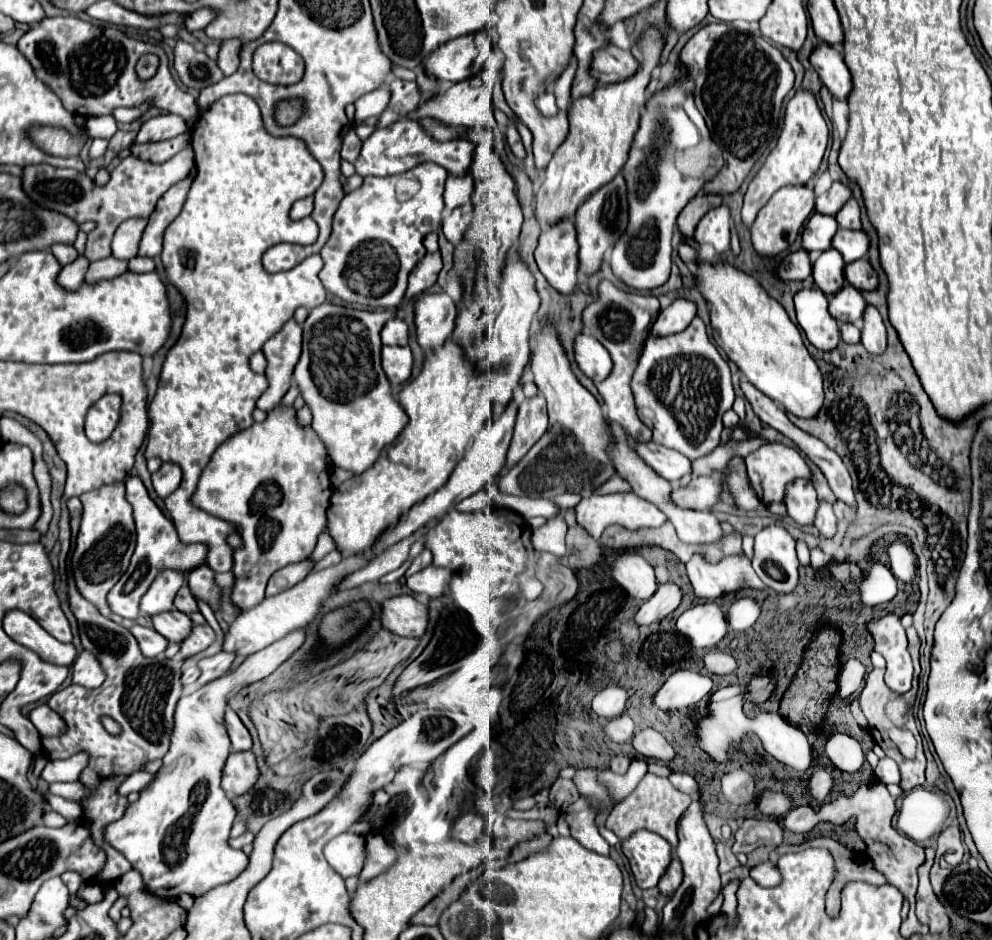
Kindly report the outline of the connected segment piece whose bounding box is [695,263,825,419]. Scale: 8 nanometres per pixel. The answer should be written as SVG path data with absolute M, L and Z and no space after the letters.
M717 263L717 265L697 265L695 275L699 277L699 287L703 297L711 303L711 327L713 327L713 339L715 343L727 353L727 357L741 369L741 373L747 377L751 385L755 385L761 393L765 393L769 399L773 399L777 405L783 407L785 413L791 413L795 417L813 419L817 417L821 405L823 405L823 375L809 355L809 351L803 345L799 329L791 323L785 309L765 293L765 289L743 271L735 269L729 263Z

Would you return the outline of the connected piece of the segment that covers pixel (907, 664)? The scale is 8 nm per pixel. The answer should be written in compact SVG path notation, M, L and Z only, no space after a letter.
M891 613L885 617L871 619L867 623L867 631L875 641L875 651L879 651L887 659L885 683L897 693L907 693L911 689L913 663L907 651L905 629L899 617Z

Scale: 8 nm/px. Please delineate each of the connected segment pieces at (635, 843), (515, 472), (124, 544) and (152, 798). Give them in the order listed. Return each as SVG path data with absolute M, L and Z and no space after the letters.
M639 829L621 843L621 851L629 859L639 889L657 887L661 875L671 863L671 845L653 831Z
M545 323L543 327L535 329L533 341L531 371L535 385L547 399L549 429L531 447L531 451L505 477L501 477L499 489L509 495L545 499L553 499L561 493L577 493L587 497L613 475L617 475L615 465L607 455L607 449L615 447L615 437L611 435L609 423L597 399L573 375L565 349L553 333L553 327Z
M123 483L103 485L97 491L89 491L79 497L83 503L81 529L77 535L75 551L71 555L73 577L81 595L97 607L97 611L105 617L111 617L111 609L107 605L107 593L121 579L121 575L129 567L129 559L135 549L135 527L133 527L133 509L125 499Z
M295 629L291 631L287 637L275 641L273 645L249 655L241 665L233 667L229 673L225 673L223 677L199 687L197 691L193 691L191 695L183 695L177 703L177 711L175 711L175 729L171 735L171 747L167 751L167 755L163 757L163 767L159 769L159 773L155 775L155 779L141 791L139 801L129 803L125 815L107 825L105 827L105 835L103 839L117 849L119 853L125 855L125 859L133 865L133 869L137 869L143 875L145 887L161 897L161 899L177 899L181 893L189 893L193 897L199 897L201 893L207 893L209 889L229 883L233 881L241 869L247 867L249 857L239 851L239 849L231 849L227 845L229 839L229 831L235 819L235 807L231 803L231 799L225 795L225 791L221 789L221 771L225 765L225 759L231 751L231 741L223 723L223 715L227 709L227 701L229 695L237 693L239 689L261 681L265 677L269 677L279 665L283 665L297 649L303 647L305 643L305 629Z

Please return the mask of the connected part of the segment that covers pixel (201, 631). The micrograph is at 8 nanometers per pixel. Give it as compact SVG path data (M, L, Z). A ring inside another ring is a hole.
M205 623L205 625L193 625L191 635L181 643L181 655L189 657L195 655L203 649L207 649L215 641L215 631Z

